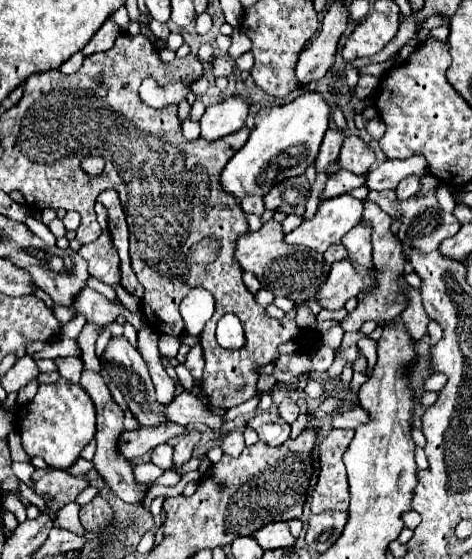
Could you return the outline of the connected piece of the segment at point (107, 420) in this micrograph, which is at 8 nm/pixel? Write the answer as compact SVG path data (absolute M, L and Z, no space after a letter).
M84 371L82 373L82 381L80 385L84 387L84 391L90 395L94 407L96 407L96 417L98 417L98 429L96 429L96 441L98 441L98 449L96 449L96 455L92 459L94 467L98 469L98 473L104 477L104 481L110 485L110 489L126 503L138 503L148 485L136 485L134 477L132 477L132 467L128 463L128 459L124 459L124 455L120 453L120 435L124 433L124 411L114 403L104 379L100 373L94 373L94 371Z

